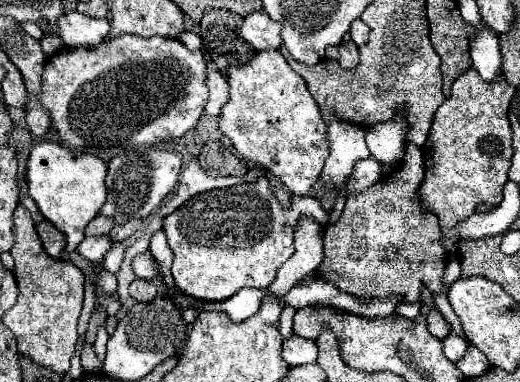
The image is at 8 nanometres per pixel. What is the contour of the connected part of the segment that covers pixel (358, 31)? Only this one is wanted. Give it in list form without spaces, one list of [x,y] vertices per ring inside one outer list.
[[[355,20],[355,22],[351,24],[349,34],[351,34],[351,40],[353,40],[357,46],[361,46],[361,44],[365,44],[365,42],[367,42],[369,26],[367,26],[363,20]]]

